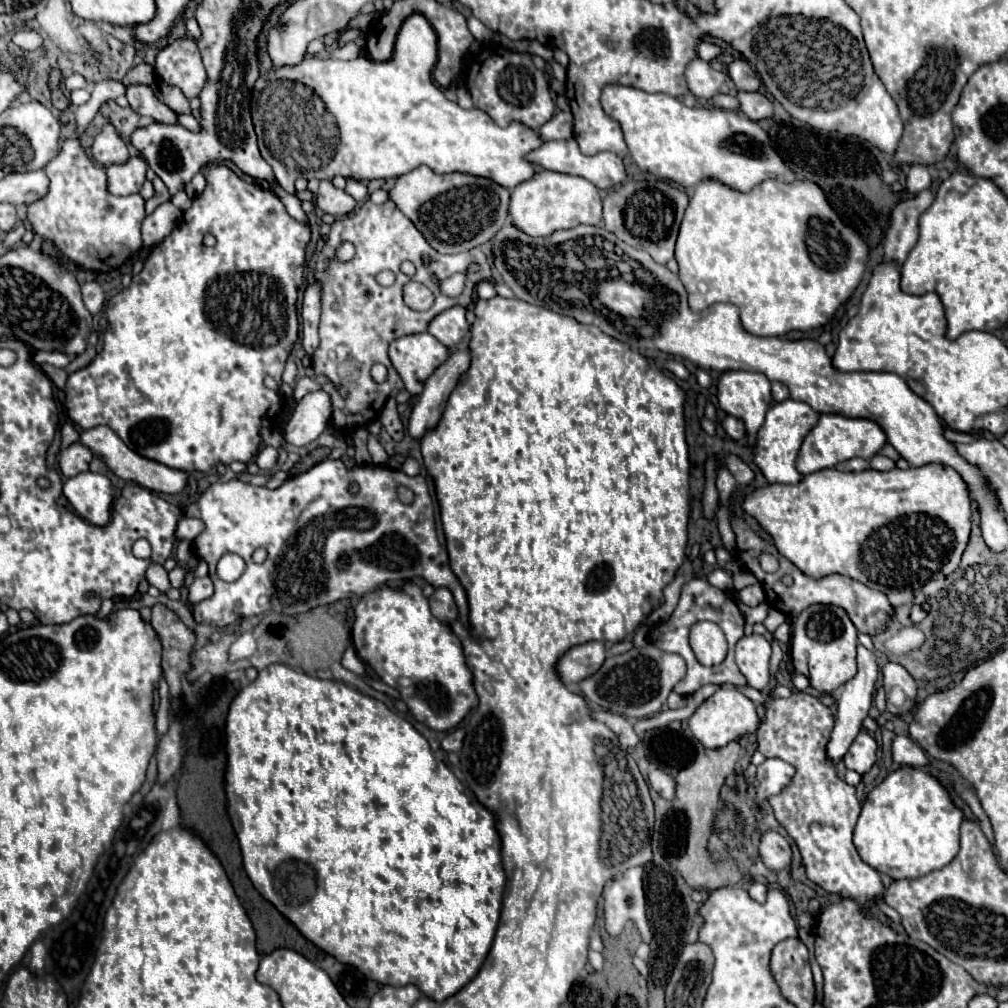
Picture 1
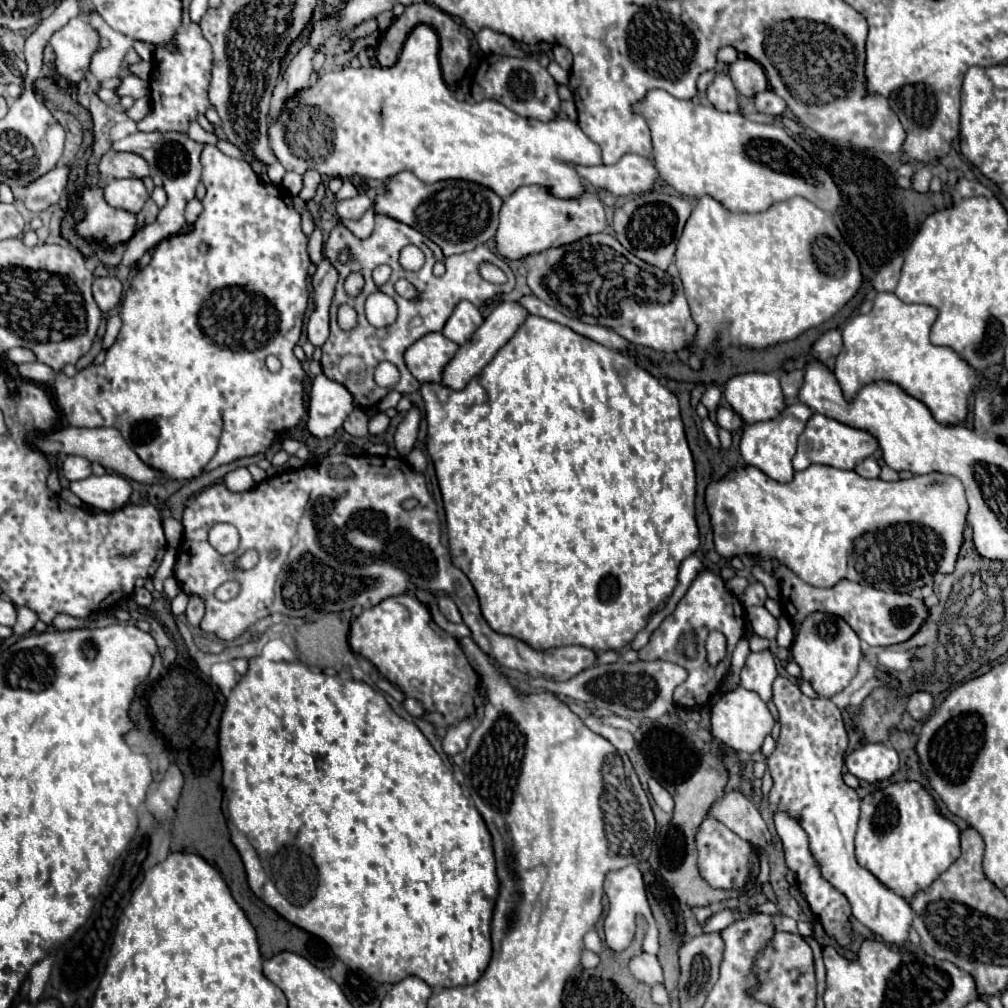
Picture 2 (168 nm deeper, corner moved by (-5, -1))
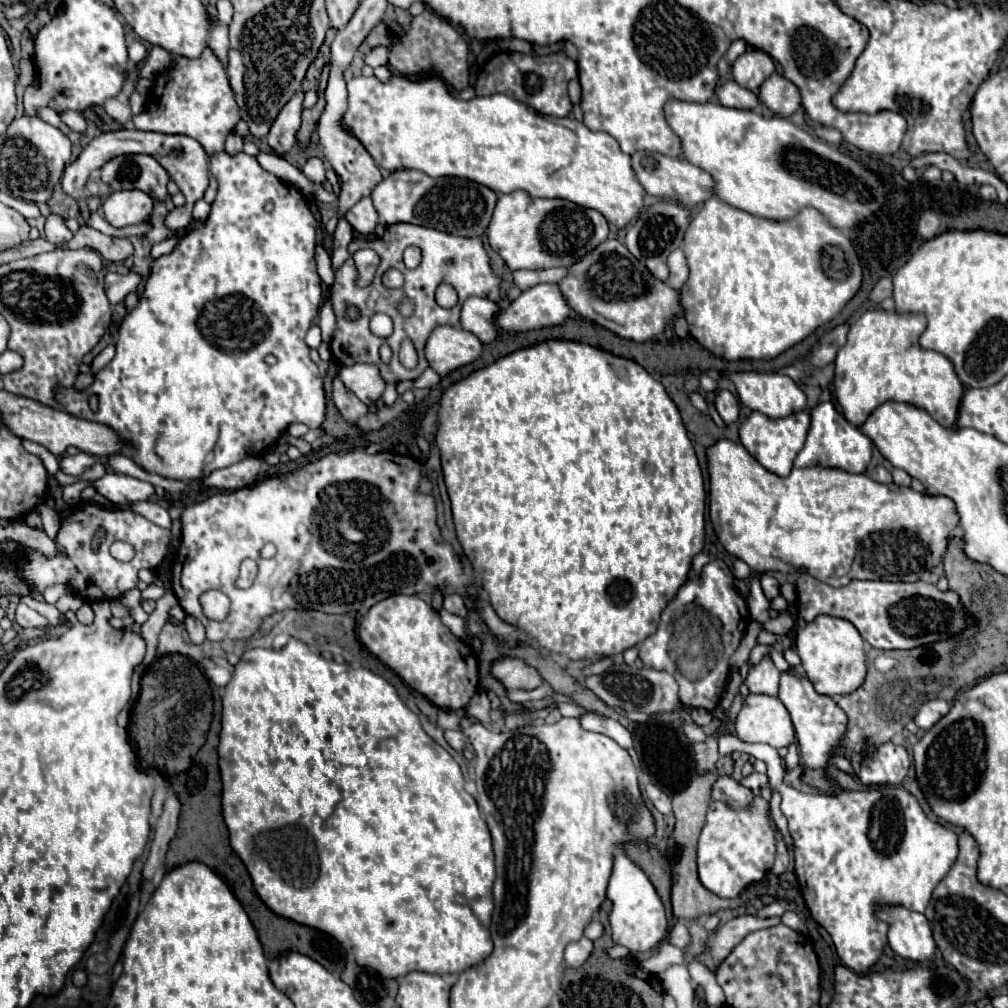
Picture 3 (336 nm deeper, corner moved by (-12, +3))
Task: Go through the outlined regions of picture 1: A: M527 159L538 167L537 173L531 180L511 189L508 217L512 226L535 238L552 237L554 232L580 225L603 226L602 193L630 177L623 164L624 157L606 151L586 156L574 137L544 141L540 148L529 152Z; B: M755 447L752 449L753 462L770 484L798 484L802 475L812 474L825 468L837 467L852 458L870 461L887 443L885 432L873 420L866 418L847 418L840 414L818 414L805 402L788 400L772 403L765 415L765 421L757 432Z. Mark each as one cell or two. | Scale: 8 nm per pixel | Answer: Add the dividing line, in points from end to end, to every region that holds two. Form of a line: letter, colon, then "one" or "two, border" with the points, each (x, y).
A: two, border (538, 167), (584, 177), (601, 193)
B: two, border (819, 414), (812, 428), (802, 439), (796, 455), (795, 466), (802, 474)

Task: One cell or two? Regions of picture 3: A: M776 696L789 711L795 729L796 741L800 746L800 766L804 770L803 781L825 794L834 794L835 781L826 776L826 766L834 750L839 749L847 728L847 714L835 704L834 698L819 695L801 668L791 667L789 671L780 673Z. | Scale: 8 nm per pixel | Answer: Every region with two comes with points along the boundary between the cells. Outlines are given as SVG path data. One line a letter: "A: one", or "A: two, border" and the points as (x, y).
A: one

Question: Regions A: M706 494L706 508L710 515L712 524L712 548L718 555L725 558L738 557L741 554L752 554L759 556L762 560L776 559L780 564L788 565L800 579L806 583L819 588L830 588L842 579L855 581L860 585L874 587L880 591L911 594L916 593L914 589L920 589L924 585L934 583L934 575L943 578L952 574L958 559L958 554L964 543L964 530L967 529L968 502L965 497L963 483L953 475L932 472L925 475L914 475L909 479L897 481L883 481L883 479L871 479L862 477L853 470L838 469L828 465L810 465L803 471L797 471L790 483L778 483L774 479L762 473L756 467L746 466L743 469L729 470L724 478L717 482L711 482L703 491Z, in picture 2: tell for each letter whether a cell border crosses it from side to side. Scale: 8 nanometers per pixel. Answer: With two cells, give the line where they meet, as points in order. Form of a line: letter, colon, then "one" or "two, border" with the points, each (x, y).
A: one

